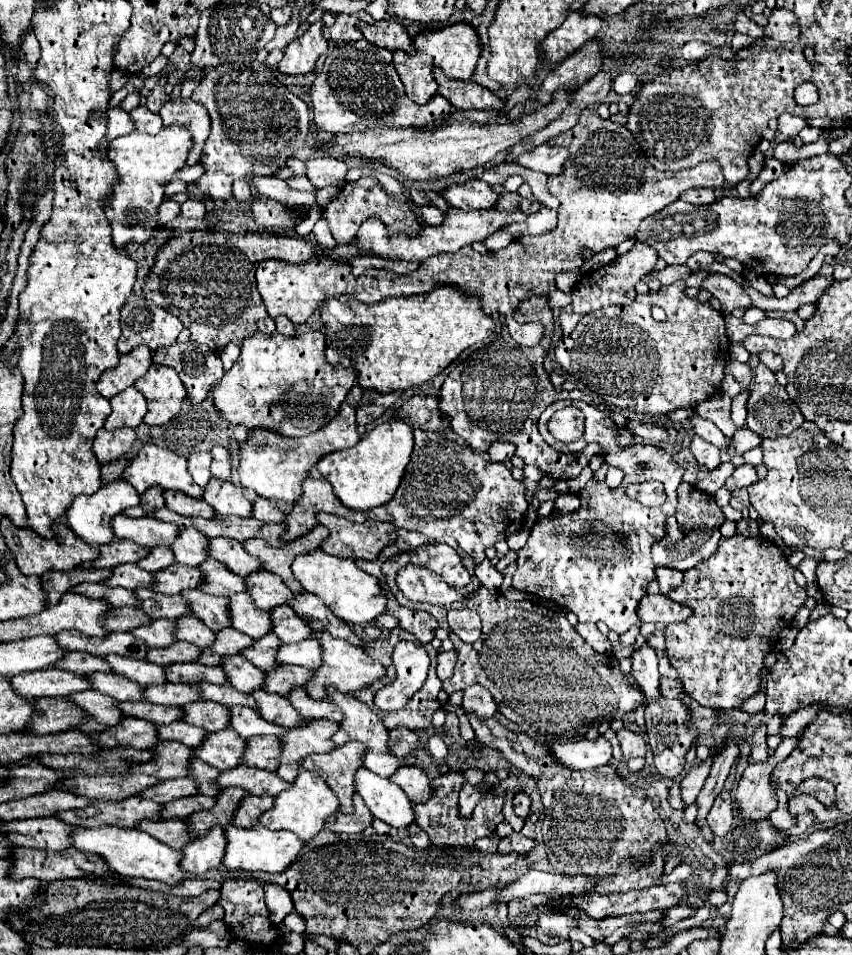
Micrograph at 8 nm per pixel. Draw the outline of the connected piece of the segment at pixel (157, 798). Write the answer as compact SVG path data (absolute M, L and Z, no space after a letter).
M177 778L177 780L163 780L161 784L147 788L143 792L143 798L149 798L159 804L167 804L177 798L195 796L195 794L197 794L197 782L193 782L193 778Z

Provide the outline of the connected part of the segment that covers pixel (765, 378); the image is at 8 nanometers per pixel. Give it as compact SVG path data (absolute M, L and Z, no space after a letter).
M759 364L755 370L751 396L747 402L747 428L753 430L755 434L759 434L761 438L779 438L779 436L791 434L803 422L805 422L805 418L803 418L801 410L797 408L797 404L789 398L785 386L779 386L775 380L775 374L767 366Z

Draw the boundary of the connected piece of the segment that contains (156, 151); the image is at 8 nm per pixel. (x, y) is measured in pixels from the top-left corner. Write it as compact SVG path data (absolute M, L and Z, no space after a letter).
M163 128L159 134L145 134L133 130L127 136L109 142L107 156L115 162L121 182L113 188L107 210L107 218L113 226L113 242L117 248L125 248L129 242L143 244L151 238L157 226L157 208L163 202L163 190L171 182L173 174L181 170L193 148L189 130L185 128Z

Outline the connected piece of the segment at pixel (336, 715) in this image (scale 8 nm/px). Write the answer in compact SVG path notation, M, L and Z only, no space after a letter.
M295 688L289 694L289 702L305 716L305 718L329 718L341 722L341 710L333 706L329 700L313 700L303 688Z

